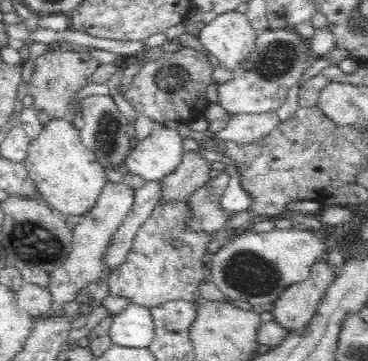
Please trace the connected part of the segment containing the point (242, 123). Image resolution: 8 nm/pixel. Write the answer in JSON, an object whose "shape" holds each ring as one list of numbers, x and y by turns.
{"shape":[[277,111,232,115,227,126,217,132,217,138,243,145,250,144,271,133,280,122]]}

